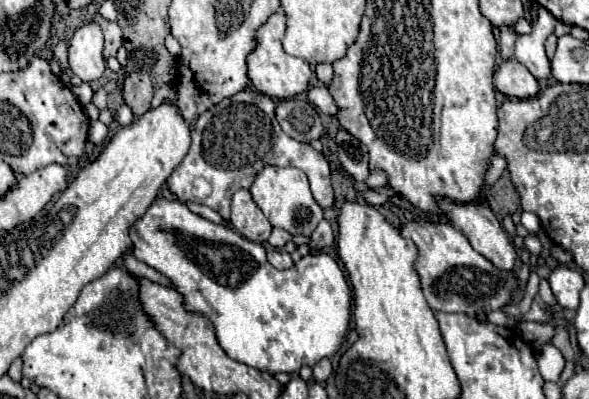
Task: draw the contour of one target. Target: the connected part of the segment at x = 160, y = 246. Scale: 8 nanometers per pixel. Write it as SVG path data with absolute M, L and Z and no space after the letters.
M155 198L147 212L129 228L133 256L171 280L173 288L183 296L185 308L193 314L209 318L217 340L229 358L243 362L261 372L299 372L303 364L315 366L321 358L333 356L351 320L351 288L337 260L325 252L307 254L289 270L277 270L267 262L261 244L247 240L237 230L213 224L191 212L187 204L169 198Z

